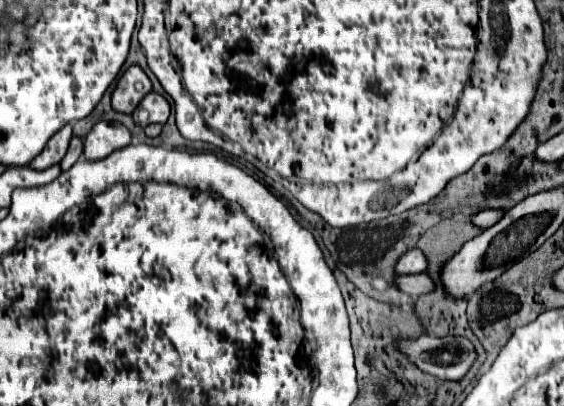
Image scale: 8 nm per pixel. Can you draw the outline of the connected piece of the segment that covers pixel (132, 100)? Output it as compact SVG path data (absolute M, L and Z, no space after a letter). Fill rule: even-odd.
M131 65L117 81L111 103L113 109L119 113L133 113L133 109L139 105L139 101L151 91L151 79L139 65Z

